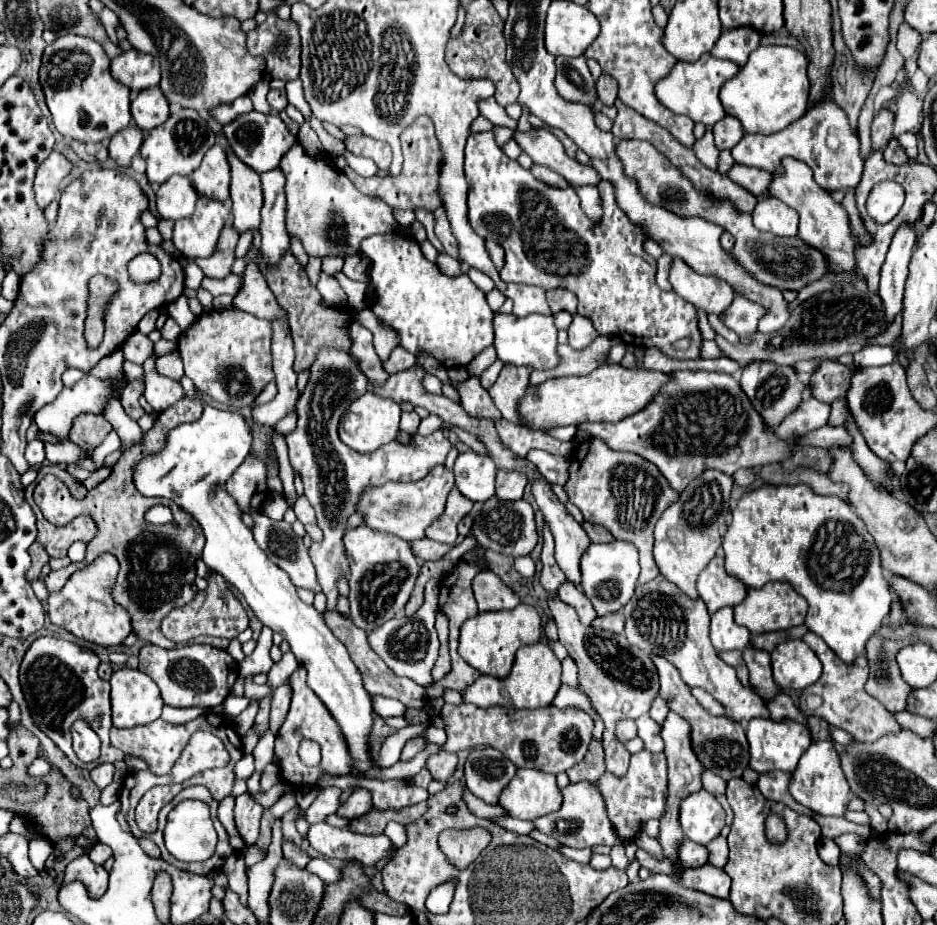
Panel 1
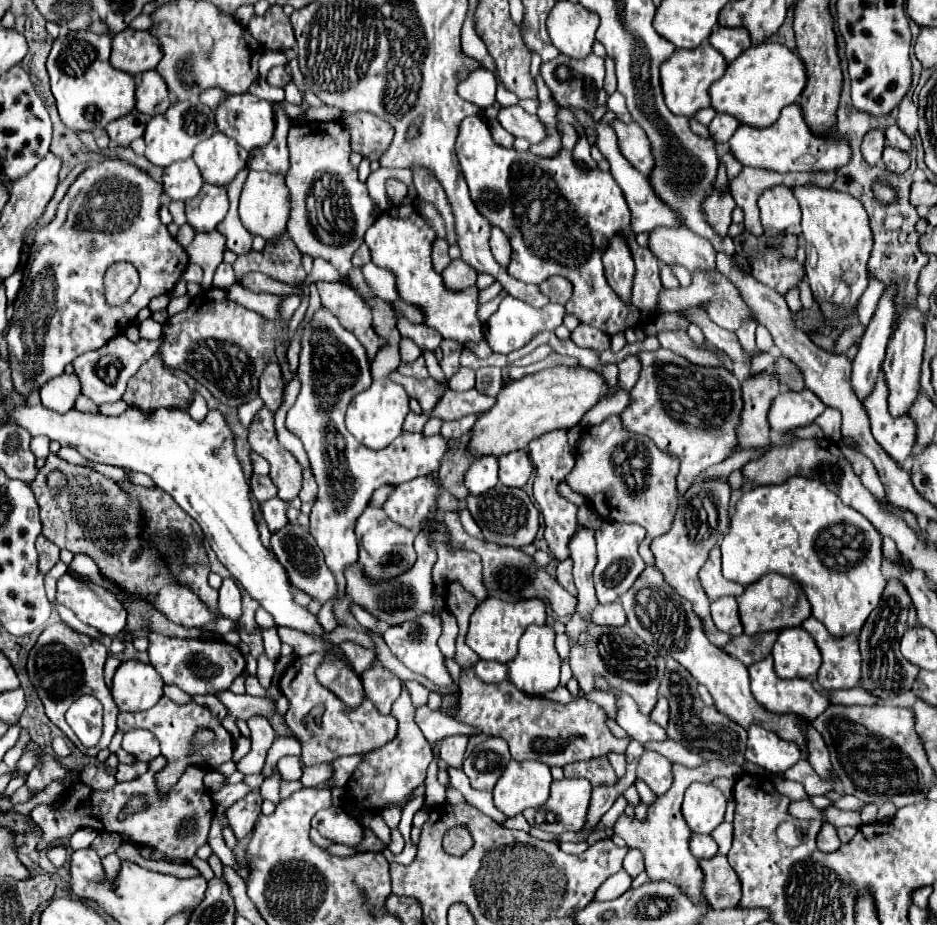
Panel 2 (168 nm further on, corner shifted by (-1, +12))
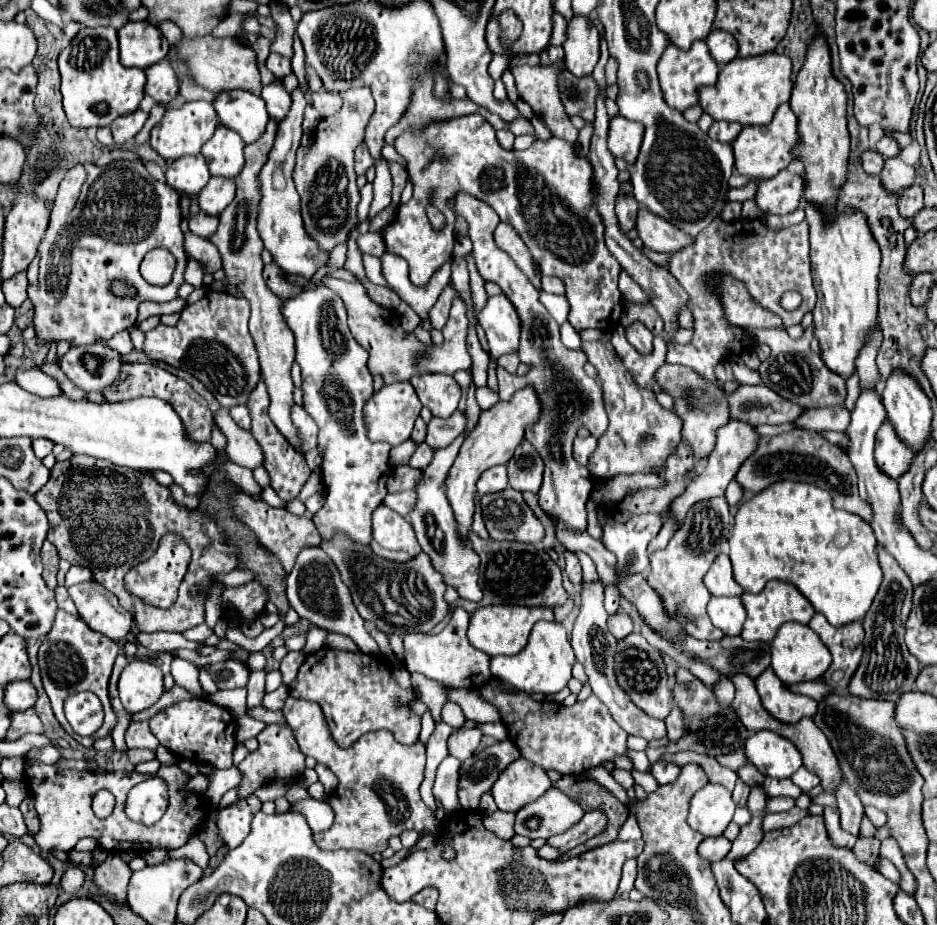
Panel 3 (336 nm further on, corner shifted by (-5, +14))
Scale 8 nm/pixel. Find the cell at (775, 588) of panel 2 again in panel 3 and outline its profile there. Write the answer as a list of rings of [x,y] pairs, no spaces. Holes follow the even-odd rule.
[[[772,580],[770,584],[766,584],[766,588],[760,592],[760,594],[742,594],[742,604],[748,612],[748,618],[744,622],[744,628],[740,632],[740,636],[744,640],[750,640],[750,642],[772,642],[772,638],[776,636],[778,628],[784,624],[784,622],[800,622],[800,624],[808,624],[810,618],[814,616],[814,608],[812,604],[798,592],[798,588],[794,588],[792,584],[786,584],[786,582],[780,582],[780,580]]]

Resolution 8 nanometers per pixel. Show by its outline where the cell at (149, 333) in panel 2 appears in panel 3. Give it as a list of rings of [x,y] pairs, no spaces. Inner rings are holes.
[[[132,328],[132,330],[130,330],[130,340],[132,340],[132,346],[134,346],[136,350],[139,350],[144,356],[144,362],[150,361],[143,352],[145,333],[142,332],[142,330],[136,330],[136,328]]]

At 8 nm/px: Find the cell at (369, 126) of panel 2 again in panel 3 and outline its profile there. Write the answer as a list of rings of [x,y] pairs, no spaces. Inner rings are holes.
[[[360,144],[360,146],[356,148],[356,174],[358,174],[358,176],[364,174],[372,164],[374,164],[374,160],[372,160],[366,144]]]

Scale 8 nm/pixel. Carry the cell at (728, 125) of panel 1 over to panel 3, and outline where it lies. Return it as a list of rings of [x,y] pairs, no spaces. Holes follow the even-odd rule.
[[[714,122],[708,130],[708,136],[718,142],[734,142],[736,136],[740,134],[742,126],[734,122]]]

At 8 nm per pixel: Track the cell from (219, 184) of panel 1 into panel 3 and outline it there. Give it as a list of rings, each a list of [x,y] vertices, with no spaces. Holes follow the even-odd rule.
[[[218,126],[214,136],[202,146],[202,156],[208,162],[212,176],[234,178],[244,166],[244,140],[238,132]]]

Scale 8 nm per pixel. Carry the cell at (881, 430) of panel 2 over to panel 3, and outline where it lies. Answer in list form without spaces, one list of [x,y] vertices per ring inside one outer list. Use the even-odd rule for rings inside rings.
[[[886,420],[876,436],[876,450],[874,460],[880,472],[890,476],[892,480],[898,480],[904,472],[908,472],[912,464],[912,452],[906,452],[906,446],[898,436],[894,436],[894,428],[890,428],[890,422]]]

